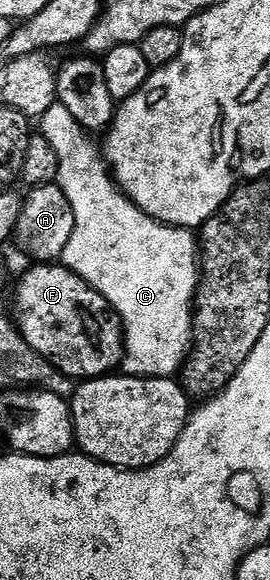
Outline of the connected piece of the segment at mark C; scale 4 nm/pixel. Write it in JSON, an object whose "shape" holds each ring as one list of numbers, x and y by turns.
{"shape":[[54,103,48,109,48,112,42,115,39,125,41,125,41,132,57,160,57,163,55,163,57,172,55,184,66,196,67,204,74,216,74,231,71,232,71,238,67,242,63,255,63,264,72,274,78,274,90,288,99,291,109,301,109,305,113,307,113,311,120,318,121,328,125,336,124,373,131,378,173,378,180,371,181,367,184,366,185,359,189,357,189,351,193,345,193,312,195,309,195,295,199,285,199,246,195,241,194,235,192,238,189,235,192,233,188,229,166,226,160,222,153,221,134,202,127,201,124,193,117,192,114,198,109,198,109,189,114,189,115,182,109,173,108,165,102,158,98,147,96,150,87,138,89,136,86,130,71,116,71,113,63,104]]}

